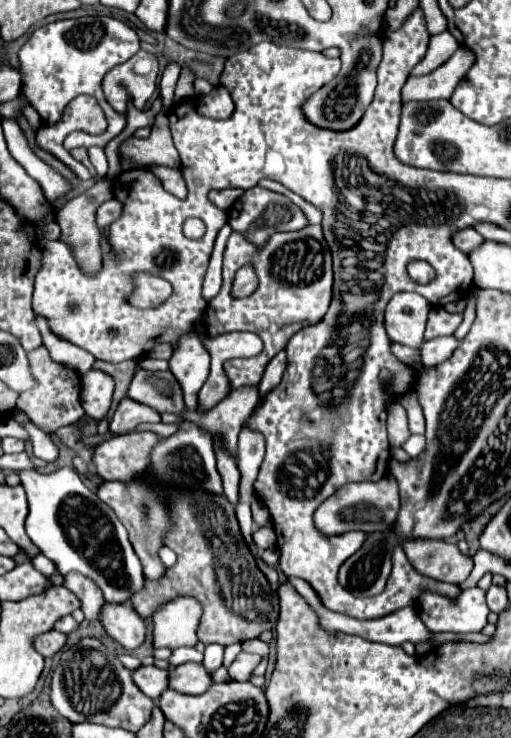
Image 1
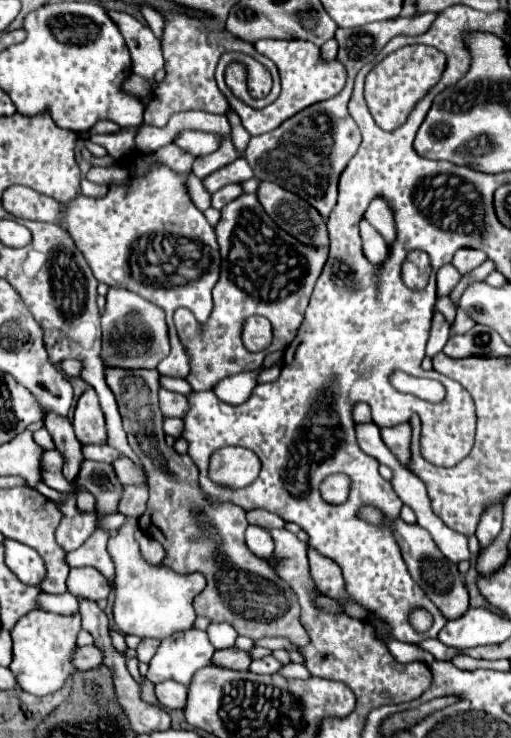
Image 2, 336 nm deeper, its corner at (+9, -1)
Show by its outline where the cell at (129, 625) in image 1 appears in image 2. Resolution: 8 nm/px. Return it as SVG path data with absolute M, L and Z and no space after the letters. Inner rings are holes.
M71 568L67 586L73 596L85 596L95 602L101 598L107 598L111 592L109 582L95 568Z

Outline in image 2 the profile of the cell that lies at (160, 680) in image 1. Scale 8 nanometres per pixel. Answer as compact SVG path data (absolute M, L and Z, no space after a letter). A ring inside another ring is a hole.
M173 680L157 684L155 694L157 694L157 700L161 702L161 706L165 706L165 708L183 710L187 704L187 688L183 684L173 682Z

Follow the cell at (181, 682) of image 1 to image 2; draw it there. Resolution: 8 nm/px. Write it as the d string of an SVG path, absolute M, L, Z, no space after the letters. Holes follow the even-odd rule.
M235 646L217 650L213 654L213 664L223 664L223 668L233 668L233 670L247 670L251 664L251 654L239 650Z

